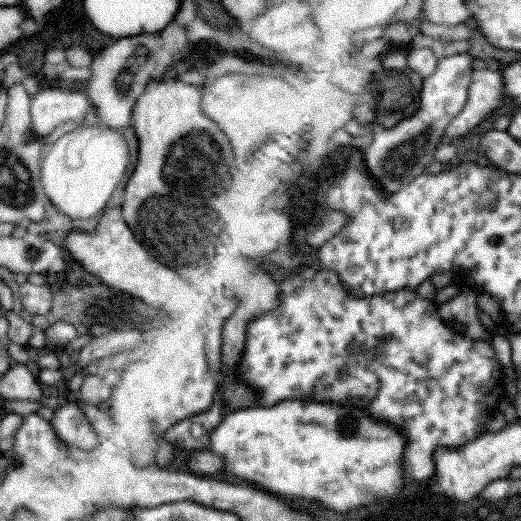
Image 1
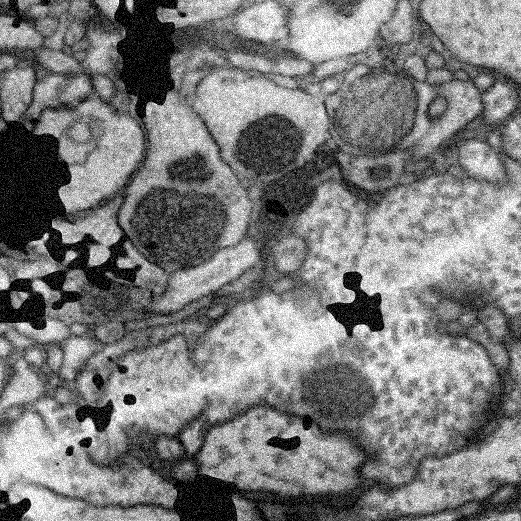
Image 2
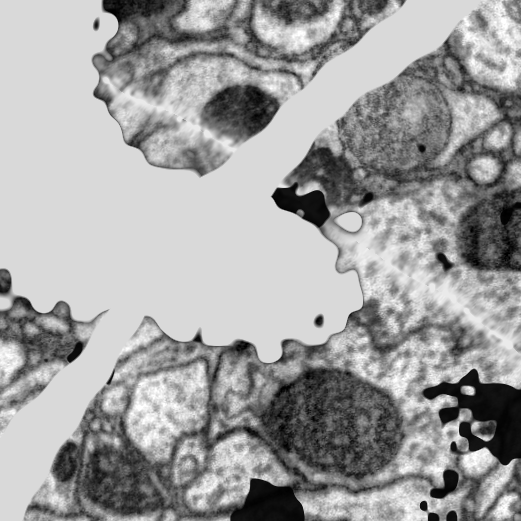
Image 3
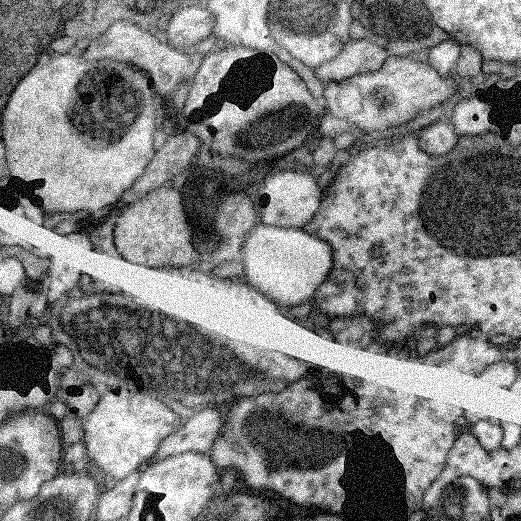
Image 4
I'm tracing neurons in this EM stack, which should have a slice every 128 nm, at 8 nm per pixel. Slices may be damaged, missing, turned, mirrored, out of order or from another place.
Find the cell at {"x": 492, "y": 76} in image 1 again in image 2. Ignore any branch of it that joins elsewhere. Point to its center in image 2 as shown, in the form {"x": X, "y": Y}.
{"x": 464, "y": 101}

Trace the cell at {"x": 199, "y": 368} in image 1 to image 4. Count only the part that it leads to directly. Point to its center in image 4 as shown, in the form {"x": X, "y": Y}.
{"x": 127, "y": 427}

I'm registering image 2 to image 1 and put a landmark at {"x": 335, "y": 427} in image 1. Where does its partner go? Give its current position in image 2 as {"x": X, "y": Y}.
{"x": 336, "y": 432}

